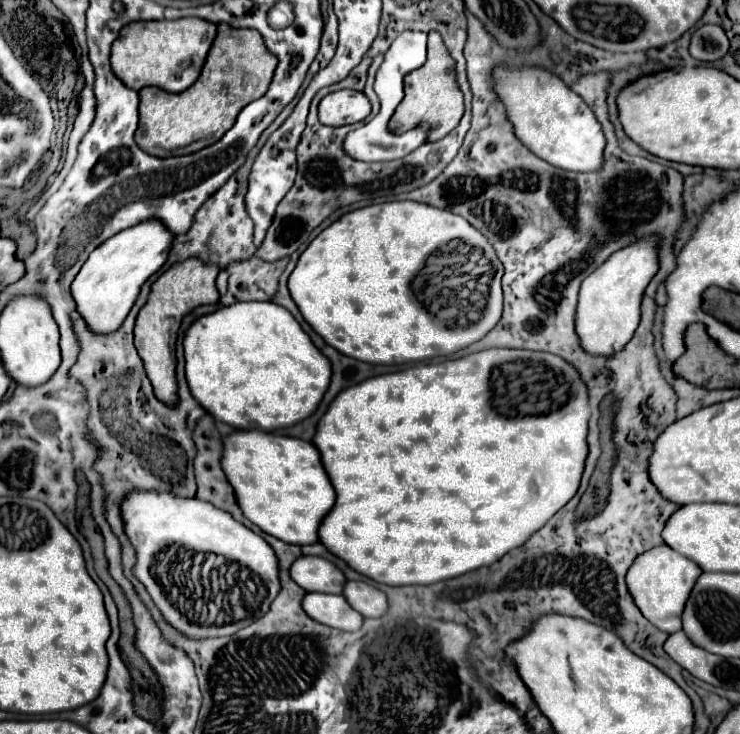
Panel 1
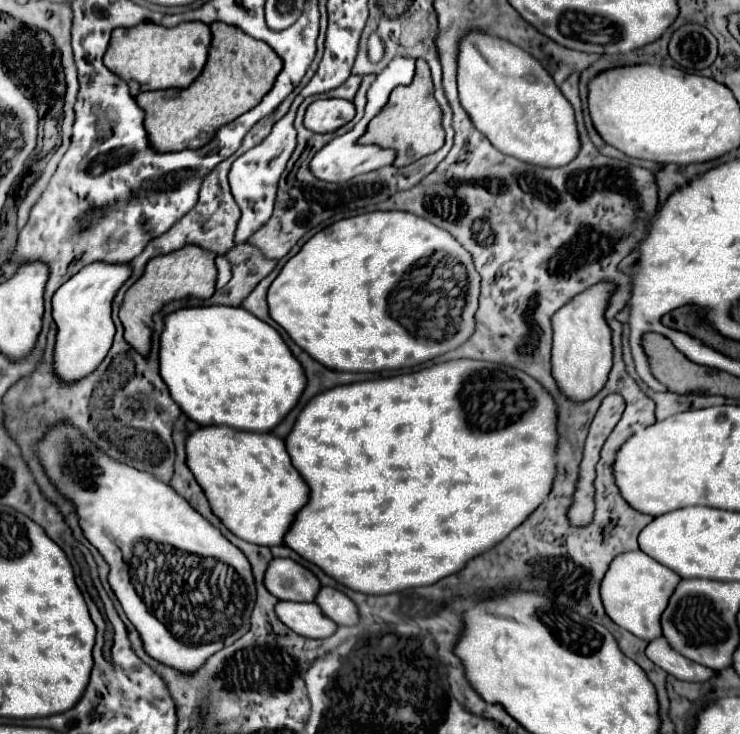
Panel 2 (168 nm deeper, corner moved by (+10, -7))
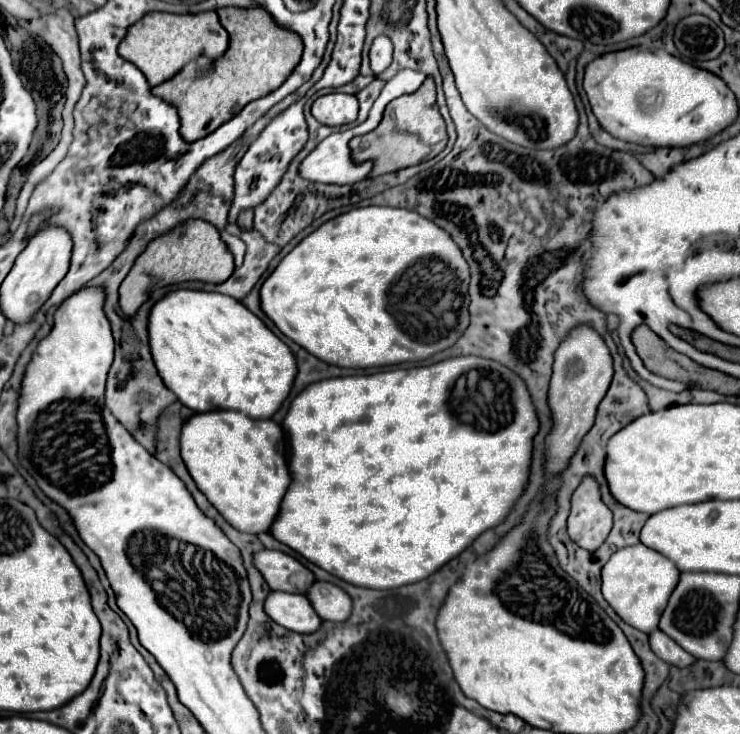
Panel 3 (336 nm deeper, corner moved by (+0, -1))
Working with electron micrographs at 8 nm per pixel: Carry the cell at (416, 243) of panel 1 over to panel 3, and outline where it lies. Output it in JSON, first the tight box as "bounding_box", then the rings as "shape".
{"bounding_box":[261,206,469,368],"shape":[[[367,206],[367,208],[355,208],[349,210],[329,222],[325,222],[321,228],[317,228],[313,234],[303,238],[275,268],[275,272],[265,280],[261,288],[261,308],[263,312],[277,324],[277,328],[289,336],[293,342],[309,350],[313,356],[325,360],[327,364],[347,366],[347,368],[373,368],[373,366],[393,366],[401,362],[421,362],[431,358],[433,354],[453,346],[459,336],[469,326],[469,264],[463,258],[463,252],[459,246],[455,246],[455,240],[441,230],[435,222],[423,218],[421,214],[415,214],[411,210],[403,208],[387,208],[387,206]]]}

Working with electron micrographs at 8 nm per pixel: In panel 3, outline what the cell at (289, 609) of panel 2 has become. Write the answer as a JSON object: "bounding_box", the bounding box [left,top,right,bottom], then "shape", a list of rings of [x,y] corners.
{"bounding_box":[265,592,323,634],"shape":[[[271,592],[265,600],[265,610],[277,624],[301,634],[313,634],[323,624],[323,618],[313,610],[309,598],[301,594]]]}

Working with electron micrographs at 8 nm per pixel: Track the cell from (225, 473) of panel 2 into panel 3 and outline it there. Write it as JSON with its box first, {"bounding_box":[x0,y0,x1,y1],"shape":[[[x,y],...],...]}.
{"bounding_box":[181,410,291,534],"shape":[[[215,410],[191,416],[183,426],[181,456],[189,474],[199,482],[199,490],[207,494],[207,500],[221,512],[221,516],[241,532],[259,534],[269,532],[279,514],[281,500],[291,484],[291,472],[287,466],[287,442],[283,428],[273,420],[253,420],[241,412]]]}

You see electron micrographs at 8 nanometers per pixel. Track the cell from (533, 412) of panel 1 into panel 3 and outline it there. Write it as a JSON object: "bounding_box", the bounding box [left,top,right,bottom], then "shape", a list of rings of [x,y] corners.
{"bounding_box":[271,356,539,590],"shape":[[[455,356],[421,368],[399,368],[371,376],[347,376],[315,382],[291,402],[291,408],[283,420],[283,430],[291,444],[289,470],[293,474],[293,482],[281,502],[281,512],[277,516],[277,522],[271,526],[271,534],[279,542],[305,556],[309,562],[353,586],[391,590],[435,574],[449,560],[457,558],[465,548],[469,548],[479,534],[499,526],[509,516],[515,502],[527,488],[533,460],[533,440],[539,432],[539,418],[527,384],[513,370],[495,360],[479,356]]]}

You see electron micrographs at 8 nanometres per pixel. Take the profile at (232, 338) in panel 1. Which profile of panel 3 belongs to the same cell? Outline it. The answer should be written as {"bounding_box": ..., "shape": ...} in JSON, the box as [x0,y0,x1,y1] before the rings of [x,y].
{"bounding_box":[149,290,297,420],"shape":[[[177,290],[167,294],[151,308],[149,334],[151,354],[155,354],[159,376],[163,378],[165,386],[179,398],[179,402],[193,412],[237,410],[253,420],[267,420],[283,406],[295,382],[297,362],[289,346],[239,300],[227,298],[219,292]]]}

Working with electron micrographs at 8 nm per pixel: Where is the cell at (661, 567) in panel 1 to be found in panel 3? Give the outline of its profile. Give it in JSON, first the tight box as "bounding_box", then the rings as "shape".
{"bounding_box":[603,544,681,634],"shape":[[[635,544],[617,550],[603,566],[603,596],[609,606],[621,616],[621,620],[649,634],[657,630],[659,618],[669,602],[669,596],[679,582],[679,574],[681,572],[669,558],[647,548],[645,544]]]}

